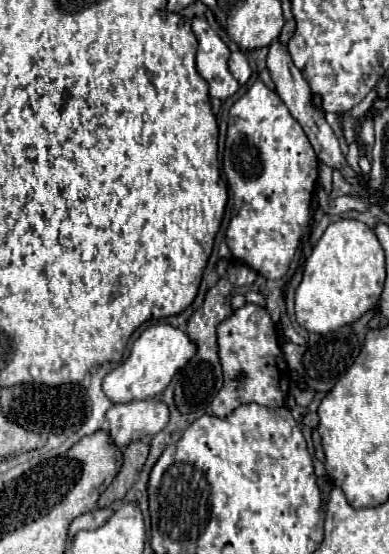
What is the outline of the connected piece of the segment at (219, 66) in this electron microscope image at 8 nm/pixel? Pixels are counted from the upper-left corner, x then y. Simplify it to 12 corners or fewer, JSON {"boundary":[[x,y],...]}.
{"boundary":[[203,18],[191,30],[199,42],[195,66],[209,96],[229,98],[239,88],[229,48]]}

